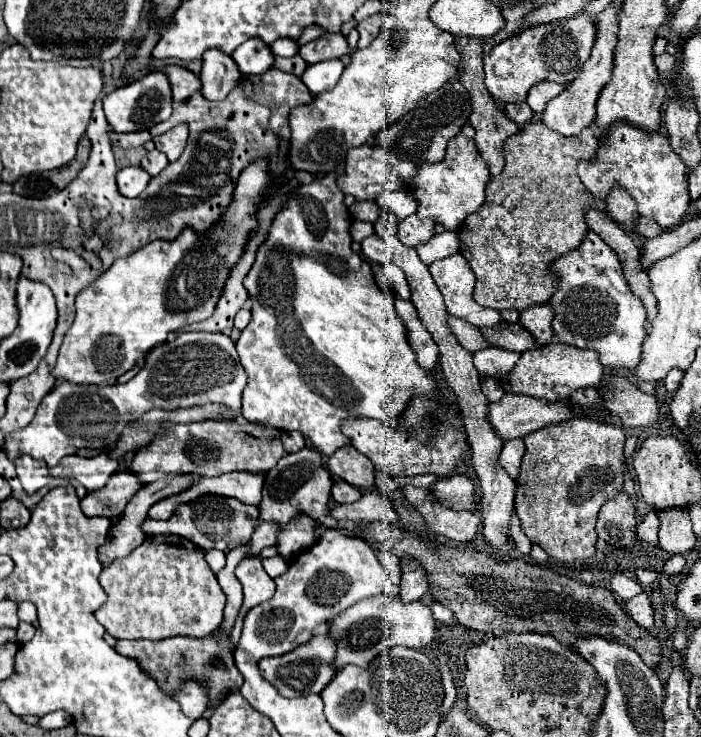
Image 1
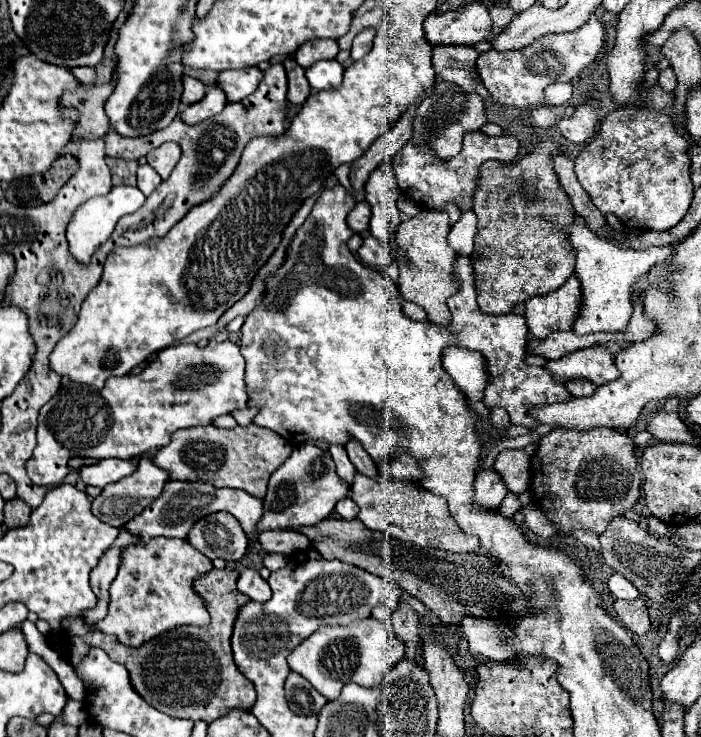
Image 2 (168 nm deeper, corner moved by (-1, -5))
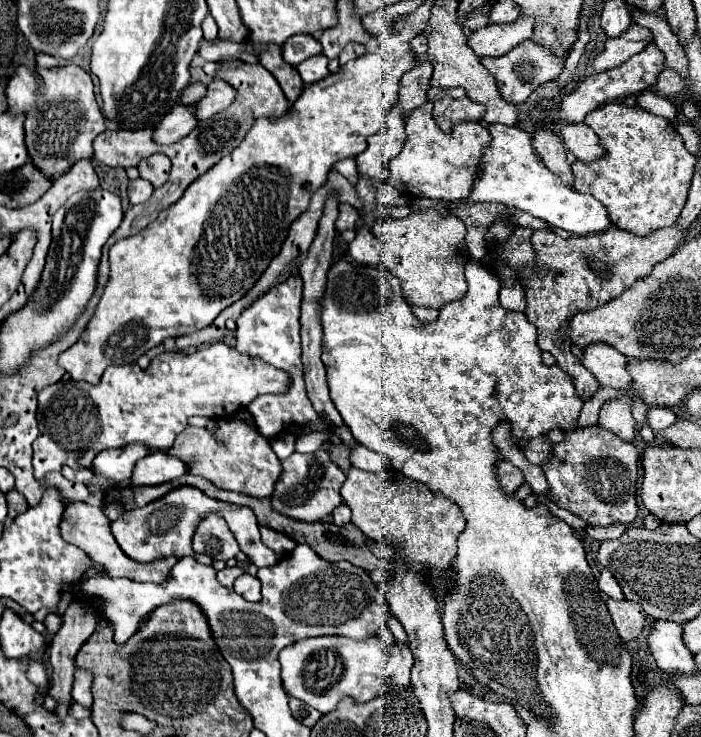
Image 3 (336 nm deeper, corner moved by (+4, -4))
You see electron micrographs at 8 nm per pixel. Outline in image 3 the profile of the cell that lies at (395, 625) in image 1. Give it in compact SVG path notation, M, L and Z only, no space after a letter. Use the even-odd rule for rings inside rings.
M339 635L311 637L297 641L279 653L281 679L287 695L305 701L321 713L329 713L345 695L351 695L361 703L375 699L383 687L387 657L389 649L377 635L361 641Z

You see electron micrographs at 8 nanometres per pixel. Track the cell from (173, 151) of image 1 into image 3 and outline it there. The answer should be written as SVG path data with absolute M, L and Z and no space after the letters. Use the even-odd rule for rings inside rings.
M155 153L147 159L141 159L139 163L139 175L143 179L149 179L155 187L161 187L167 181L169 169L171 169L171 161L163 153Z

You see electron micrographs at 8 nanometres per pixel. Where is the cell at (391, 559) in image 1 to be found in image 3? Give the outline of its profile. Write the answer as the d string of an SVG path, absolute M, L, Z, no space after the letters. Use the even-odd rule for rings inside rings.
M393 615L389 617L388 627L391 630L396 641L399 641L399 643L407 643L408 645L408 637L405 633L405 630L399 621L393 617Z

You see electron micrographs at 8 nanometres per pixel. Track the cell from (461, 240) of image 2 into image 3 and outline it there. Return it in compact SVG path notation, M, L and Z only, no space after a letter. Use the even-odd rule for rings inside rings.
M489 125L491 145L483 153L483 175L475 183L469 203L503 203L507 207L515 207L527 211L557 229L565 229L571 235L589 235L605 231L611 221L607 209L593 197L585 193L577 193L561 183L557 175L553 175L539 159L531 145L531 137L519 129L509 125Z

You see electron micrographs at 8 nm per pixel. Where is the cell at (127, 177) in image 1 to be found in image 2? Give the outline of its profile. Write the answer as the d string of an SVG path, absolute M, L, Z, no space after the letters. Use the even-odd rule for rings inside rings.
M116 186L112 188L106 196L94 196L90 200L86 200L84 204L80 204L72 216L72 220L66 226L66 238L68 238L68 246L70 246L70 254L74 256L74 260L82 266L90 264L92 254L108 240L108 236L114 232L116 222L126 216L136 212L142 204L144 204L146 196L136 188L136 186Z

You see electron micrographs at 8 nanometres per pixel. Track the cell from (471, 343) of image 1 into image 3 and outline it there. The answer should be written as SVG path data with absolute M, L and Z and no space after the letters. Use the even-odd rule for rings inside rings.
M429 209L425 213L411 213L405 219L383 219L373 231L385 247L381 264L391 271L391 275L401 279L401 293L409 305L439 309L451 301L463 299L467 293L463 265L469 261L469 255L465 225L459 217L439 215Z

